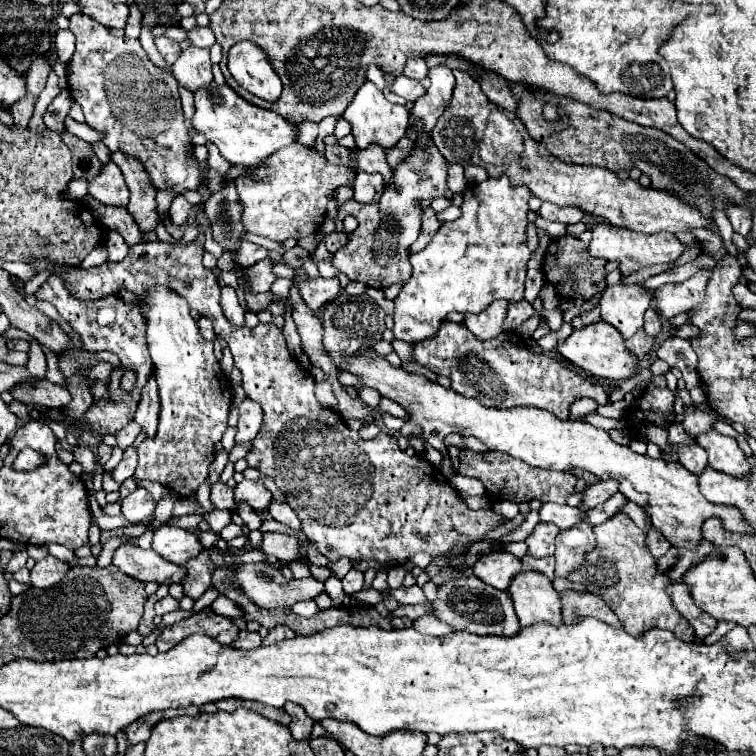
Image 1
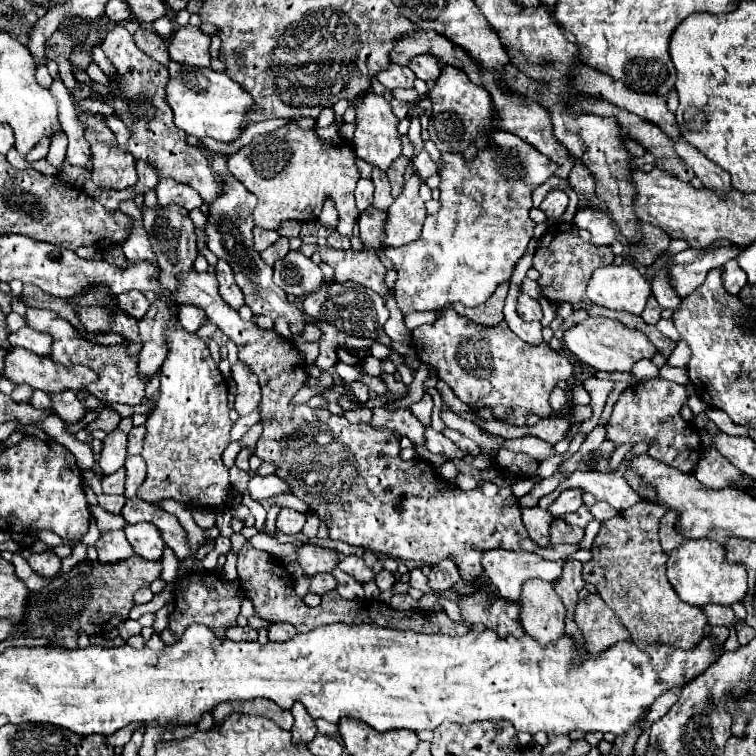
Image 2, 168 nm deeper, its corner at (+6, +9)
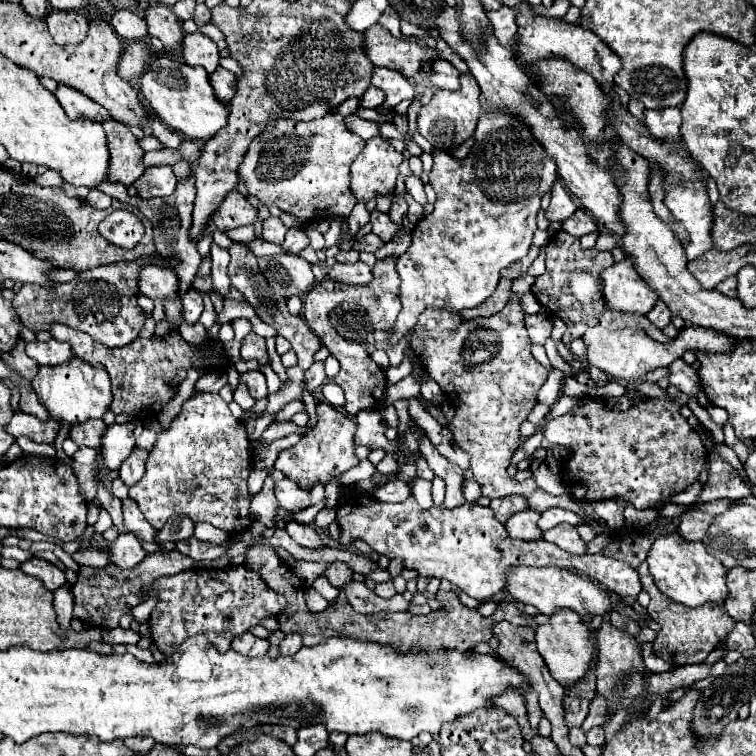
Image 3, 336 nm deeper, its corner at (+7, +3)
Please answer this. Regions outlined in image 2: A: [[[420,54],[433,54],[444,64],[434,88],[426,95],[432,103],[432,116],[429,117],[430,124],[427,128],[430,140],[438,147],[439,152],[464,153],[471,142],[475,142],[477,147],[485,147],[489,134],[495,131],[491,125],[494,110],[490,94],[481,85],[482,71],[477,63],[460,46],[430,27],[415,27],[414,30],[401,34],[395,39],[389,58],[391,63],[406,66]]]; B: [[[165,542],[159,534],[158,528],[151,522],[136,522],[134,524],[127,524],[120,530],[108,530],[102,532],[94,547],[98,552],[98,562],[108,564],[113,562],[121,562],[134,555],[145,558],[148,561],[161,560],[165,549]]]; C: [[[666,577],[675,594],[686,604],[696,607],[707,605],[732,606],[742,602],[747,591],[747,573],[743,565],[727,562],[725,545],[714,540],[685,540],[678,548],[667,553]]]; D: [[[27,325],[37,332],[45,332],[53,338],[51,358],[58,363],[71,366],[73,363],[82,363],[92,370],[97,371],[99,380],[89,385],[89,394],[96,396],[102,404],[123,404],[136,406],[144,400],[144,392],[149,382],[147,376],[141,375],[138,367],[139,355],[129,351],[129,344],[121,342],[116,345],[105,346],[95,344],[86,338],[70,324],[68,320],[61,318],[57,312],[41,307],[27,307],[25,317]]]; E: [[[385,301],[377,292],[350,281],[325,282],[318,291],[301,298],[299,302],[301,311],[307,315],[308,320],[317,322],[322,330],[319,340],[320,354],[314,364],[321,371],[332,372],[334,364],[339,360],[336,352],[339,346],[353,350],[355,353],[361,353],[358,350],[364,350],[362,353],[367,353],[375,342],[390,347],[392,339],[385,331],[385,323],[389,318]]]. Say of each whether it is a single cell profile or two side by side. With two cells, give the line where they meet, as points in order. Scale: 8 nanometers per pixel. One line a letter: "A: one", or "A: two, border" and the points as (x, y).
A: two, border (444, 65), (448, 64), (460, 68), (480, 85)
B: two, border (121, 528), (127, 541), (135, 554)
C: one
D: one
E: two, border (328, 282), (327, 292), (317, 322)

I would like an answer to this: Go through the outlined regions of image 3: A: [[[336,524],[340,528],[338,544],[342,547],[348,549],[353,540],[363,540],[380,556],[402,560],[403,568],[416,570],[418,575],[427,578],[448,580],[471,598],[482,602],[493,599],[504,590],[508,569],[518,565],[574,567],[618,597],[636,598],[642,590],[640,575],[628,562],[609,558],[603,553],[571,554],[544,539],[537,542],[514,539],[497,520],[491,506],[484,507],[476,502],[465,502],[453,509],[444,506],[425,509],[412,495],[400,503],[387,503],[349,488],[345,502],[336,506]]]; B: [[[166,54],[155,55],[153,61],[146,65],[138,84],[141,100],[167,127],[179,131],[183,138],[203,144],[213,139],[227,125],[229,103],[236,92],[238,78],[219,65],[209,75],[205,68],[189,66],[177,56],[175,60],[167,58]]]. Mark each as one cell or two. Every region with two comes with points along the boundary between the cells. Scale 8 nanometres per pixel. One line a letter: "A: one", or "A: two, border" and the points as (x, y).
A: one
B: two, border (210, 75), (208, 79), (214, 94), (228, 104)

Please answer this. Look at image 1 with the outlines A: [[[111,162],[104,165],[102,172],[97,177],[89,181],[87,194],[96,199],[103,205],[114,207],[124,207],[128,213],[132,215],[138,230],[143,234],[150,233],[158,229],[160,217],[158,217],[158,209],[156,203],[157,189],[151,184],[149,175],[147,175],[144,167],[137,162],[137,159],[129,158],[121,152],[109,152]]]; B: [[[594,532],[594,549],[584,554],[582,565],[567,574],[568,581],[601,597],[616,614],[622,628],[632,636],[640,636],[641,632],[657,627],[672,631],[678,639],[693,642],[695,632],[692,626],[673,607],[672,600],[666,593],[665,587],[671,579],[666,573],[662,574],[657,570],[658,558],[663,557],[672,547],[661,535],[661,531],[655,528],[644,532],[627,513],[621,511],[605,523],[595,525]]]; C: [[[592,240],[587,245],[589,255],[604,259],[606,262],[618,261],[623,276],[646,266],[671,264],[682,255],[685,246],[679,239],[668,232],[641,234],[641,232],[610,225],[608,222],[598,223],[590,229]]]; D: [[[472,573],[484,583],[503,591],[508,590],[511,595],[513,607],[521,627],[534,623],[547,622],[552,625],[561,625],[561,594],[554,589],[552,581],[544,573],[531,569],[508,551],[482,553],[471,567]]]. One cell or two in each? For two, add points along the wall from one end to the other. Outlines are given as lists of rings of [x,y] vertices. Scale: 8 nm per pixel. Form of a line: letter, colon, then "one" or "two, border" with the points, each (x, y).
A: two, border (111, 162), (121, 171), (125, 185), (129, 190), (127, 205), (124, 207)
B: two, border (647, 532), (644, 540), (647, 551), (657, 559)
C: one
D: two, border (531, 569), (524, 569), (518, 573), (510, 581), (507, 589)

